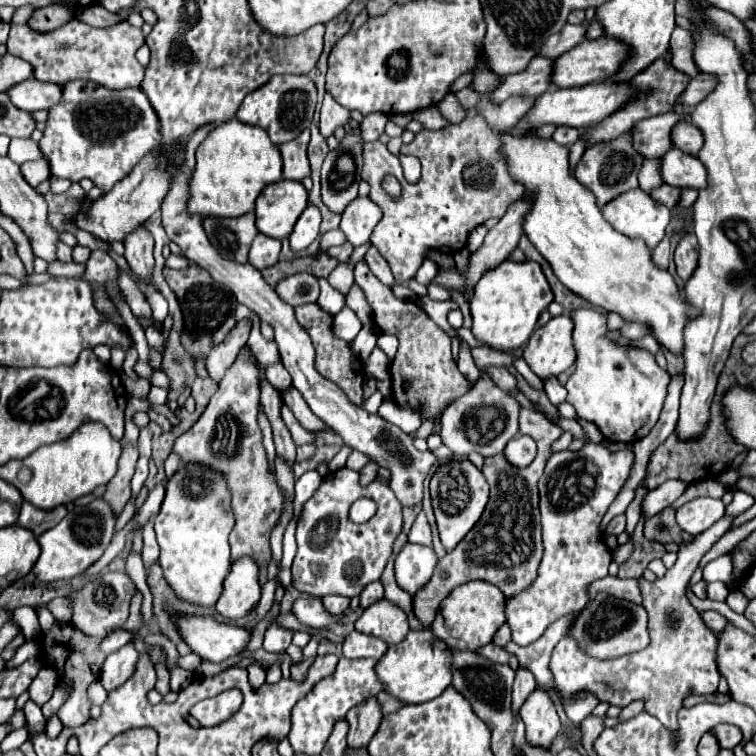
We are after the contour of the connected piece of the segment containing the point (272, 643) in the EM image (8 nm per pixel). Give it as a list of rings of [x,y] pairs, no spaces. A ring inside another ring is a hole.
[[[272,623],[268,629],[266,629],[266,635],[264,635],[264,651],[268,653],[284,653],[288,649],[288,645],[292,643],[292,635],[294,631],[292,629],[286,629],[278,623]]]

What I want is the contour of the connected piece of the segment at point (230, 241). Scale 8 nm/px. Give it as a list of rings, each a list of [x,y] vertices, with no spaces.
[[[254,211],[240,217],[204,217],[204,229],[210,243],[222,257],[246,263],[248,251],[258,235],[254,225]]]

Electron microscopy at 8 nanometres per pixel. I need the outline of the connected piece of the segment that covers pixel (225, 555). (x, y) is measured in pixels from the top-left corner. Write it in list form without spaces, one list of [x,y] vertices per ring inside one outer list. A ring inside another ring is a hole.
[[[200,463],[182,465],[168,481],[160,510],[154,519],[154,531],[160,545],[160,565],[164,577],[178,597],[214,605],[222,593],[222,583],[230,573],[228,535],[234,527],[230,489],[224,473]],[[188,491],[188,493],[184,493]]]

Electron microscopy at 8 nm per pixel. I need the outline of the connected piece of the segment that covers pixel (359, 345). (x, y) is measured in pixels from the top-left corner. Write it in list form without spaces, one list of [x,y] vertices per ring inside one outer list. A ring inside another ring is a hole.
[[[364,325],[362,331],[356,335],[356,339],[350,343],[350,349],[352,353],[360,359],[360,361],[366,361],[370,351],[376,347],[376,337],[378,337],[378,331],[374,325]]]

